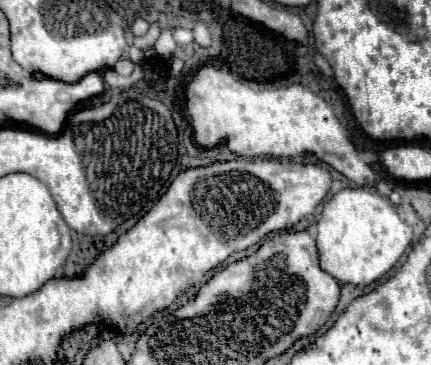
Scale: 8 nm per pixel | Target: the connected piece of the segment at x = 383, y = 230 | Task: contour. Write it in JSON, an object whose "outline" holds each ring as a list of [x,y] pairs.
{"outline":[[[374,187],[342,189],[324,205],[318,219],[320,269],[336,277],[340,285],[368,285],[386,275],[412,241],[412,227],[400,219],[396,207]]]}

